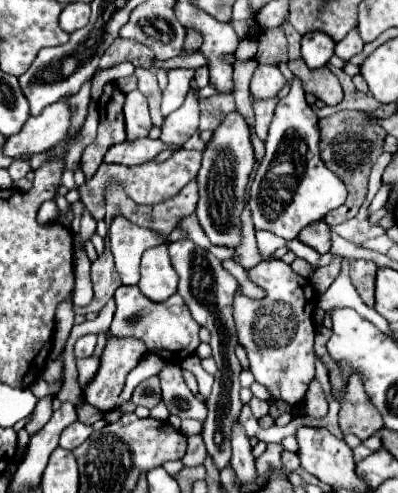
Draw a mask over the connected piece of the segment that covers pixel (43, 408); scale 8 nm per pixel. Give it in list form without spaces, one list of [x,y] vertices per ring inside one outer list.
[[[44,396],[44,398],[38,400],[34,412],[30,414],[30,422],[24,426],[24,430],[26,430],[28,434],[34,434],[34,430],[40,430],[40,428],[50,420],[52,400],[54,400],[54,396]]]

